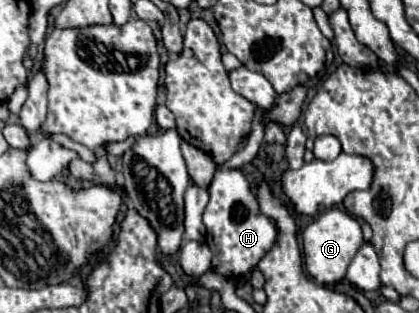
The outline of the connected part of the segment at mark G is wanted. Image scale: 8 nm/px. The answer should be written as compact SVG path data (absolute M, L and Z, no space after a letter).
M334 207L328 211L322 211L302 233L302 245L304 245L304 265L306 271L322 285L338 283L348 269L348 263L364 243L360 223L346 211Z

